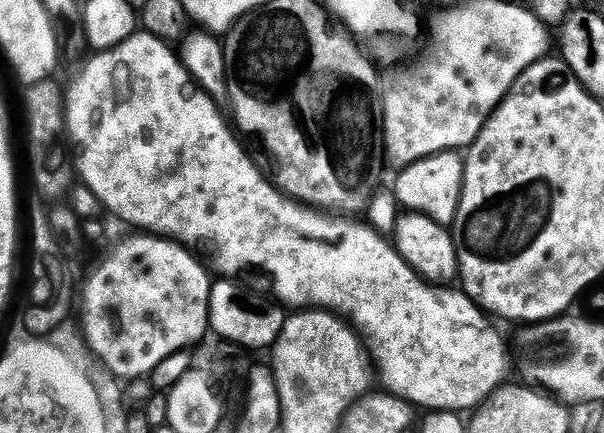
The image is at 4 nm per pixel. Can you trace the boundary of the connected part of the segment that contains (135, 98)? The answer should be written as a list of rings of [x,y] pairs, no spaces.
[[[138,32],[132,34],[127,40],[123,40],[123,44],[119,44],[114,50],[102,50],[92,56],[94,58],[82,68],[81,75],[65,90],[65,124],[72,145],[74,142],[81,149],[81,159],[78,162],[76,159],[75,162],[80,181],[89,186],[91,192],[95,192],[95,196],[99,196],[102,207],[106,211],[110,210],[115,217],[122,218],[129,226],[138,226],[141,229],[138,231],[180,242],[186,250],[191,250],[200,256],[210,271],[218,270],[221,273],[218,275],[222,279],[237,280],[240,279],[239,276],[244,270],[262,270],[273,281],[273,290],[277,293],[276,301],[282,307],[292,308],[297,312],[310,308],[328,310],[329,313],[348,320],[363,339],[364,349],[375,367],[376,377],[378,374],[382,384],[385,385],[382,387],[396,398],[402,398],[404,402],[414,408],[422,406],[425,412],[443,410],[472,412],[489,399],[497,387],[506,381],[505,369],[508,366],[510,369],[511,358],[507,353],[506,339],[504,342],[500,332],[489,323],[490,315],[477,303],[472,302],[460,289],[438,289],[436,285],[420,278],[399,256],[396,245],[388,237],[378,234],[372,226],[364,221],[354,220],[349,216],[334,216],[332,213],[322,212],[320,209],[304,205],[290,198],[288,194],[282,194],[263,173],[262,167],[258,163],[257,167],[249,159],[248,152],[237,143],[238,135],[231,129],[227,118],[227,123],[225,123],[225,118],[221,115],[220,108],[217,107],[220,105],[193,81],[170,43],[161,41],[153,34]]]

